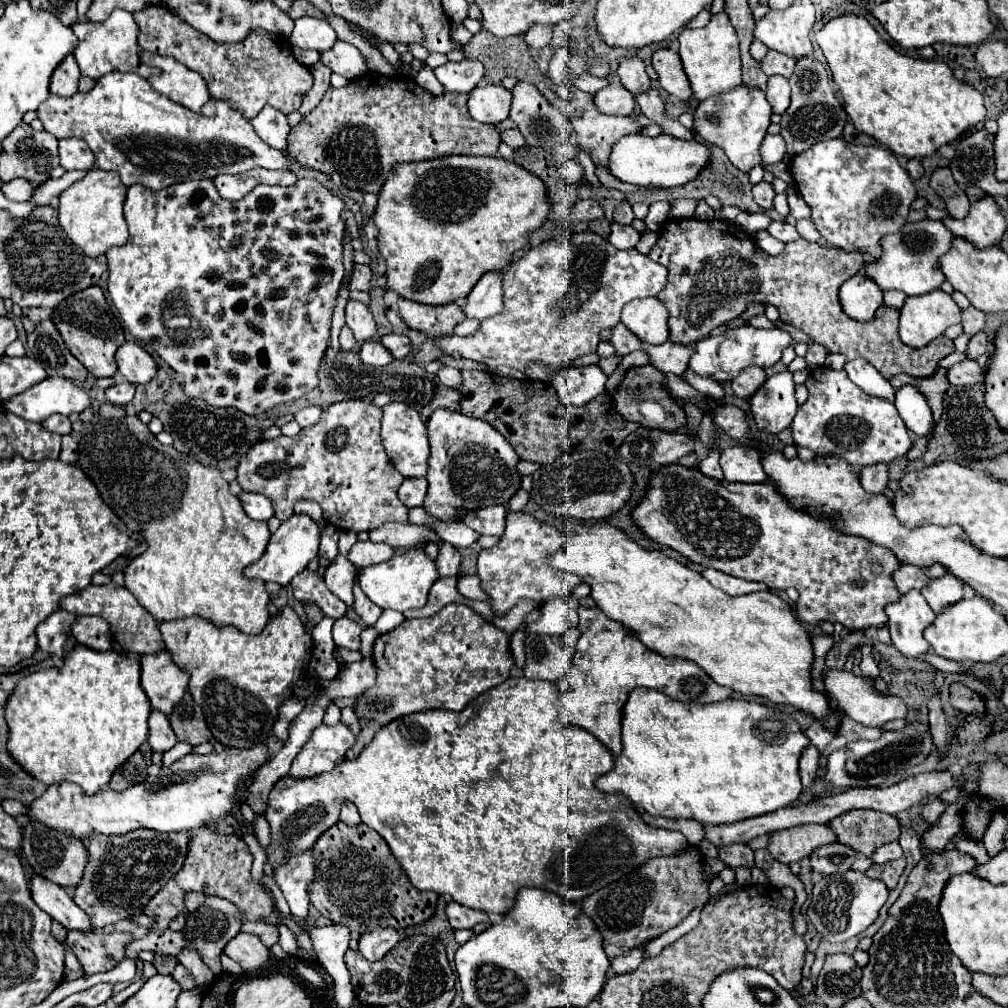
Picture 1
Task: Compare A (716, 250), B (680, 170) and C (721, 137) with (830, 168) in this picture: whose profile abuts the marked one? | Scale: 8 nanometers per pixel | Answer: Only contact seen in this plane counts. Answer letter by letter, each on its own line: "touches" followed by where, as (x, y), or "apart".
A: touches (845, 250)
B: apart
C: apart

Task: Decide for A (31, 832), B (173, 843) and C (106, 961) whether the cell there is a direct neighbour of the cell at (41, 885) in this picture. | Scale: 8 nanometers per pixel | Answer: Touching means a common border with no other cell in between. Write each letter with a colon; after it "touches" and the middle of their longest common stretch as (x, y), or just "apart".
A: touches (49, 880)
B: touches (83, 911)
C: touches (80, 930)

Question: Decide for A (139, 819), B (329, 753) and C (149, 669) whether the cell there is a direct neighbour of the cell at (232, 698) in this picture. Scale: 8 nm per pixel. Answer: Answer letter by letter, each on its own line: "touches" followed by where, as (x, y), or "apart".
A: touches (245, 748)
B: apart
C: touches (179, 667)

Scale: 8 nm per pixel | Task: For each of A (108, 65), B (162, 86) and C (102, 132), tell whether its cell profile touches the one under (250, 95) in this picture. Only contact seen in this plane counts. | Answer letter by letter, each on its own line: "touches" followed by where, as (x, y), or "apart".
A: touches (138, 31)
B: touches (183, 65)
C: touches (232, 107)

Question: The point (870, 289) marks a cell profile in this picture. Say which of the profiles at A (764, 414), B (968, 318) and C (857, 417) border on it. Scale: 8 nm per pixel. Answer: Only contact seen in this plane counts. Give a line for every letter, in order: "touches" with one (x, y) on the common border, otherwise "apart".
A: apart
B: apart
C: apart

